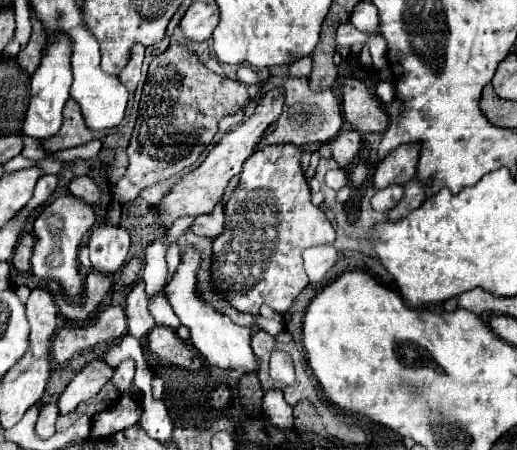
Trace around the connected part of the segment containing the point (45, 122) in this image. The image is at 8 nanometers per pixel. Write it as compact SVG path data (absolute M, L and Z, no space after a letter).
M54 30L48 36L48 46L42 52L40 66L32 74L32 98L26 112L26 120L22 126L22 132L26 136L34 136L38 140L44 140L48 136L54 136L60 130L62 124L62 108L70 98L70 86L72 86L72 68L70 68L70 52L72 52L72 40L62 30Z

